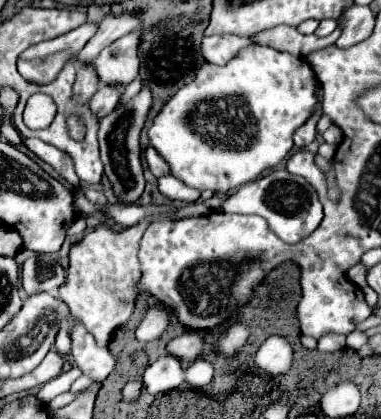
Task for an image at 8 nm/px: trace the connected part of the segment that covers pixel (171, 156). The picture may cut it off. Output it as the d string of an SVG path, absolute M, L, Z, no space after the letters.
M249 44L223 66L205 62L193 82L175 92L157 112L147 136L175 178L197 190L227 192L253 182L263 170L273 168L287 156L293 148L293 132L315 110L315 92L315 74L307 60L269 46Z

